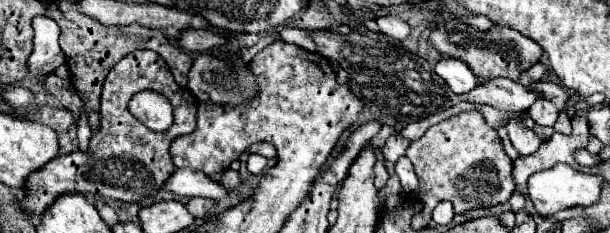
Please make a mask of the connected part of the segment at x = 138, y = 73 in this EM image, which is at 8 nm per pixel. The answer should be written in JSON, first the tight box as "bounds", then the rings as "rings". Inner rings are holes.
{"bounds":[16,51,198,213],"rings":[[[134,51],[126,55],[122,61],[114,65],[114,69],[108,73],[102,89],[102,129],[92,135],[90,149],[78,151],[70,155],[58,155],[42,173],[36,173],[30,177],[30,193],[28,203],[16,203],[18,207],[24,207],[32,213],[42,213],[46,207],[50,207],[58,195],[62,193],[100,193],[110,199],[128,201],[128,203],[140,203],[142,199],[162,191],[168,177],[174,173],[174,163],[170,157],[170,141],[178,135],[192,133],[196,129],[196,109],[198,101],[188,91],[176,85],[166,61],[154,51]],[[152,89],[156,93],[162,93],[168,97],[168,101],[174,107],[174,123],[164,133],[154,133],[148,127],[144,127],[130,111],[128,101],[134,93]]]}

